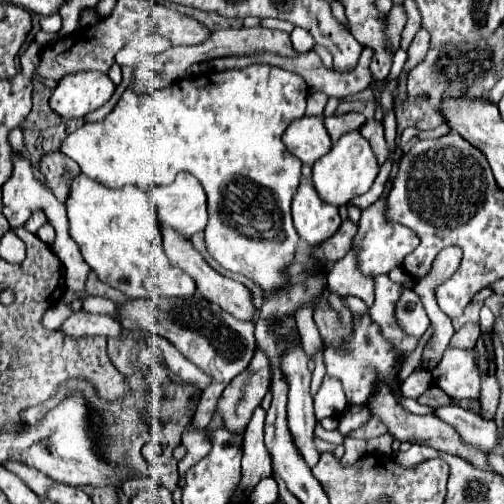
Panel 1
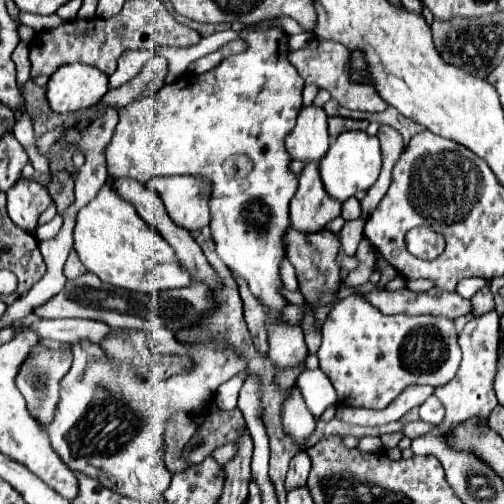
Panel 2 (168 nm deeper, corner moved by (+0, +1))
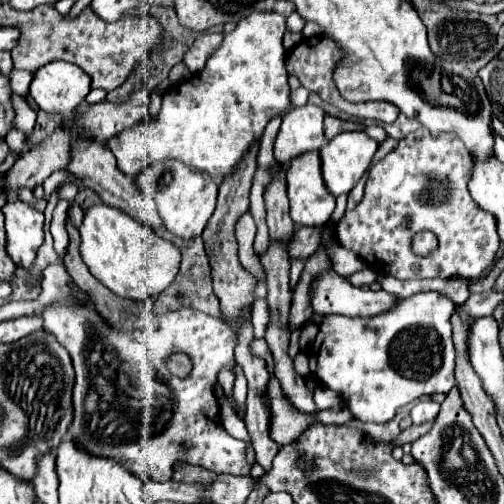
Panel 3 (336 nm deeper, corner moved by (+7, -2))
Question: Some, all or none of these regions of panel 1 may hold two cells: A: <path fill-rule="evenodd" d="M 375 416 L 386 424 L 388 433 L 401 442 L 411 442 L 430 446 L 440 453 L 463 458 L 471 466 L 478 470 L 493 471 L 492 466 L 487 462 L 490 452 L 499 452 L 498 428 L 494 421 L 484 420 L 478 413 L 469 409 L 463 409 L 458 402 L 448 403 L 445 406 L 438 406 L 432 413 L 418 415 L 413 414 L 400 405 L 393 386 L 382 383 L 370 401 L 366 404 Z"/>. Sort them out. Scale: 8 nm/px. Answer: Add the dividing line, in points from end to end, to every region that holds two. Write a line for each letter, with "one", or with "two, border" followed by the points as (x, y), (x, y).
A: two, border (432, 412), (435, 416), (449, 423), (466, 443), (476, 444), (491, 451)

